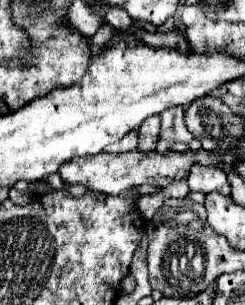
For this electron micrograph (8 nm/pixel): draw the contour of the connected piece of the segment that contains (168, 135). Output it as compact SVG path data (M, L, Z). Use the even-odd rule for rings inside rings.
M170 107L166 111L162 111L162 129L160 129L160 139L158 141L158 151L168 151L168 147L174 141L182 141L188 143L192 139L192 135L188 133L186 125L184 125L184 107Z

